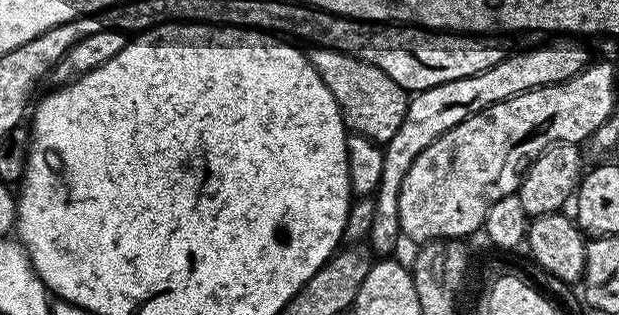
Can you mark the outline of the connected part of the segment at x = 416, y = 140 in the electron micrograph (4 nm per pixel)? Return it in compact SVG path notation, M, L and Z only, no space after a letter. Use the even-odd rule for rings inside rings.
M555 38L552 44L543 44L540 48L527 48L524 52L504 55L497 66L485 70L481 74L473 74L469 78L453 78L453 82L441 82L437 86L429 86L429 90L414 93L407 101L405 122L401 122L397 134L389 138L383 148L385 166L381 169L379 189L374 192L375 209L369 235L369 247L372 253L387 258L401 241L401 182L413 166L417 154L425 150L425 146L433 143L438 136L445 134L453 126L460 124L478 112L484 112L489 106L509 99L531 88L543 88L546 84L560 84L582 72L589 63L586 43L575 38Z

